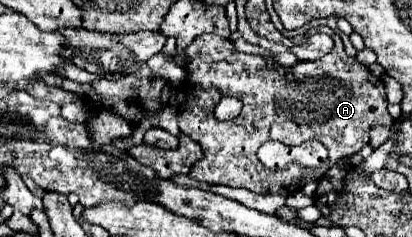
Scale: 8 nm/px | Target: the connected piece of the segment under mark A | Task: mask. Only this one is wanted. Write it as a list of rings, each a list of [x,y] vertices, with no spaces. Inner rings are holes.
[[[208,33],[208,35],[198,37],[192,45],[184,49],[184,61],[186,61],[186,71],[188,71],[186,85],[184,85],[186,101],[178,107],[178,127],[182,133],[190,135],[204,149],[204,159],[196,161],[188,173],[196,181],[220,183],[220,185],[230,185],[230,187],[246,187],[256,193],[270,193],[268,183],[266,183],[266,191],[264,187],[262,191],[258,187],[260,163],[258,163],[256,151],[264,141],[278,139],[286,145],[300,145],[308,139],[322,141],[328,147],[328,161],[319,168],[323,177],[326,171],[336,165],[340,159],[352,153],[358,153],[362,147],[368,145],[372,127],[376,125],[390,127],[394,123],[394,119],[388,113],[388,101],[386,101],[382,83],[372,83],[380,79],[376,79],[368,67],[348,57],[344,47],[336,45],[336,41],[334,41],[334,49],[322,59],[300,61],[294,67],[280,67],[280,65],[270,67],[262,57],[238,53],[232,41],[216,37],[214,33],[212,35]],[[288,81],[294,81],[294,87],[286,87]],[[228,95],[238,97],[244,103],[244,107],[238,117],[220,121],[214,117],[214,107],[222,97],[228,97]]]

